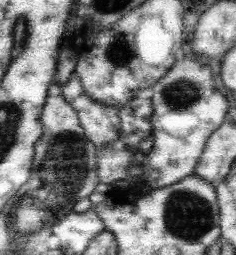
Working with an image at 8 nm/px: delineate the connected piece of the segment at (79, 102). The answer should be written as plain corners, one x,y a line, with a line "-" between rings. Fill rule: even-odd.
76,73
69,83
64,84
63,94
77,108
83,127
86,127
87,135
95,143
97,149
107,142
119,139
121,121
117,106
98,103
85,90
81,76

